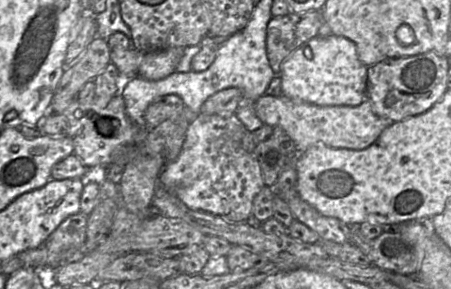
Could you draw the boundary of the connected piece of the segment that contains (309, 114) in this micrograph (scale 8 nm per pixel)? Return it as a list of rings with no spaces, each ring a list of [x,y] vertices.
[[[263,95],[255,102],[254,110],[263,124],[283,128],[293,139],[299,153],[317,142],[337,149],[363,150],[394,123],[378,116],[367,99],[358,106],[317,106],[285,96]]]

